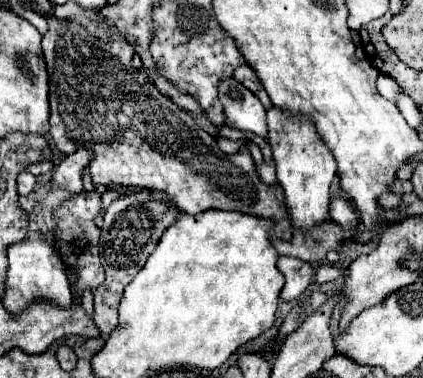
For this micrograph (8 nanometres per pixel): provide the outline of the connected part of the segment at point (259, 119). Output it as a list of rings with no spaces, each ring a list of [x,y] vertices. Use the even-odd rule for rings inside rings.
[[[233,76],[219,82],[219,102],[223,104],[225,126],[243,132],[253,132],[261,138],[267,136],[265,108],[253,92],[245,90]]]

